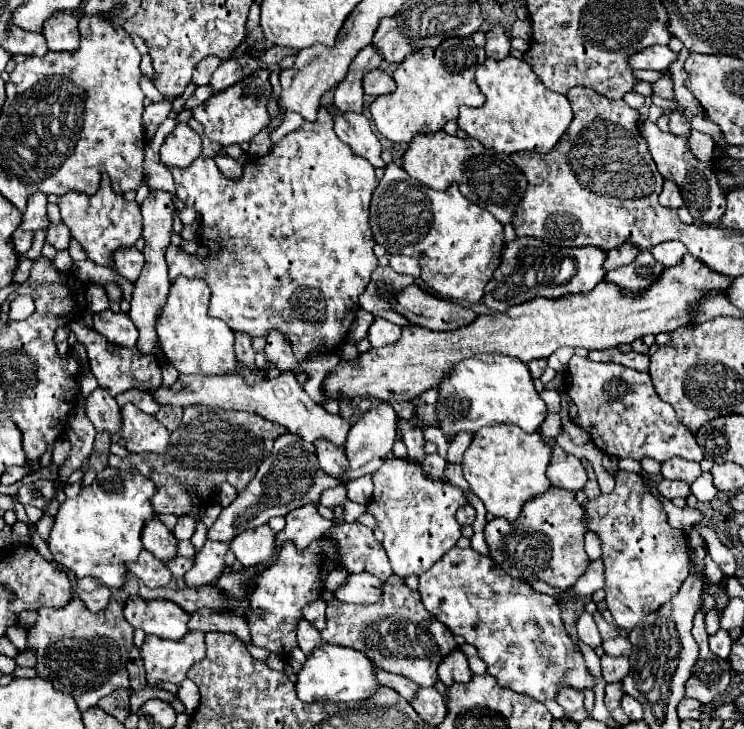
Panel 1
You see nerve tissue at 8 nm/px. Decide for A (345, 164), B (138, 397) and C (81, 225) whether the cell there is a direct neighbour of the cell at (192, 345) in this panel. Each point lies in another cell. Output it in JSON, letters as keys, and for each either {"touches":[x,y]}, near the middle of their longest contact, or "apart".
{"A":{"touches":[209,298]},"B":"apart","C":"apart"}

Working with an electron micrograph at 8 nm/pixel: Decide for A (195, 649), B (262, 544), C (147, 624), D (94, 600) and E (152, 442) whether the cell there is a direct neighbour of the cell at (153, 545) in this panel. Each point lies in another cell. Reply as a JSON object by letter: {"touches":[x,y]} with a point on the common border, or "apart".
{"A":"apart","B":"apart","C":"apart","D":"apart","E":"apart"}

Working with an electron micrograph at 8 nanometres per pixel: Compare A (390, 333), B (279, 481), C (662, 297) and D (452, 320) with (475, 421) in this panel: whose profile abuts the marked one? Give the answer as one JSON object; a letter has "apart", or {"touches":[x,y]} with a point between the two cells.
{"A":"apart","B":"apart","C":{"touches":[479,354]},"D":"apart"}

